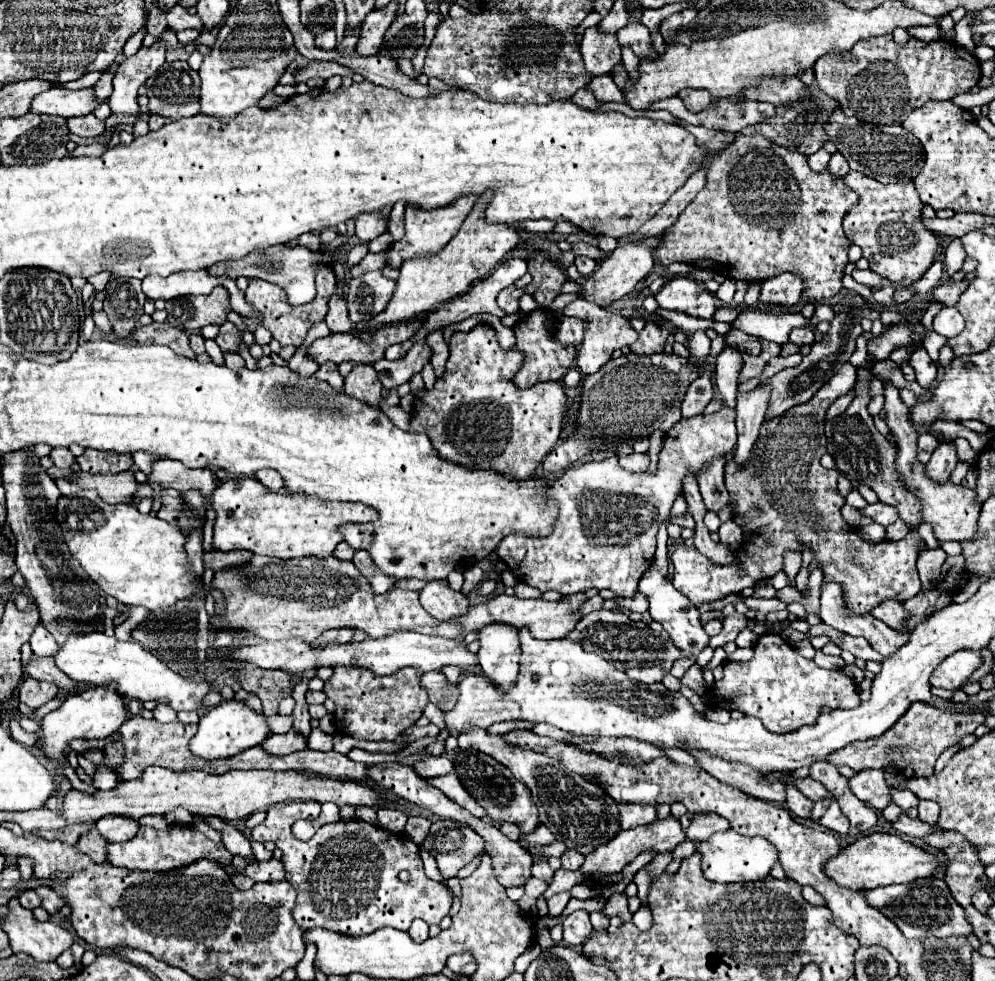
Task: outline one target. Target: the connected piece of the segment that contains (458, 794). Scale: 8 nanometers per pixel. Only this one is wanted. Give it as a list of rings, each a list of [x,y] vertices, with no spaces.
[[[450,772],[450,774],[444,774],[444,776],[436,776],[436,778],[428,778],[426,782],[432,784],[434,788],[442,790],[452,802],[456,802],[458,806],[466,808],[470,814],[474,814],[474,816],[478,816],[478,818],[486,816],[486,812],[482,812],[482,808],[478,808],[476,800],[462,788],[456,772]]]

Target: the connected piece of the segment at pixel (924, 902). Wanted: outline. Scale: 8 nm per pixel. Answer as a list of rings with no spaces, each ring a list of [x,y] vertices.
[[[936,876],[926,880],[916,880],[914,884],[892,884],[892,886],[868,890],[866,900],[882,908],[882,912],[886,912],[886,916],[890,916],[890,920],[894,920],[894,924],[908,938],[926,938],[926,936],[946,938],[946,936],[972,934],[972,924],[968,922],[964,908],[954,900],[944,880]]]

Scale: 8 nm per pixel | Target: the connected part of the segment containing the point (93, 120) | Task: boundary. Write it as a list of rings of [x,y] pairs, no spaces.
[[[84,114],[84,116],[74,116],[66,118],[70,134],[88,138],[88,136],[98,136],[104,132],[104,122],[98,120],[94,114]]]

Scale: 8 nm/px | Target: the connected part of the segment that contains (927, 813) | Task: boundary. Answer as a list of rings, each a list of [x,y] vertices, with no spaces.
[[[920,800],[920,804],[918,804],[918,818],[920,818],[922,822],[936,824],[936,822],[938,822],[938,814],[940,814],[940,806],[938,806],[936,802]]]

